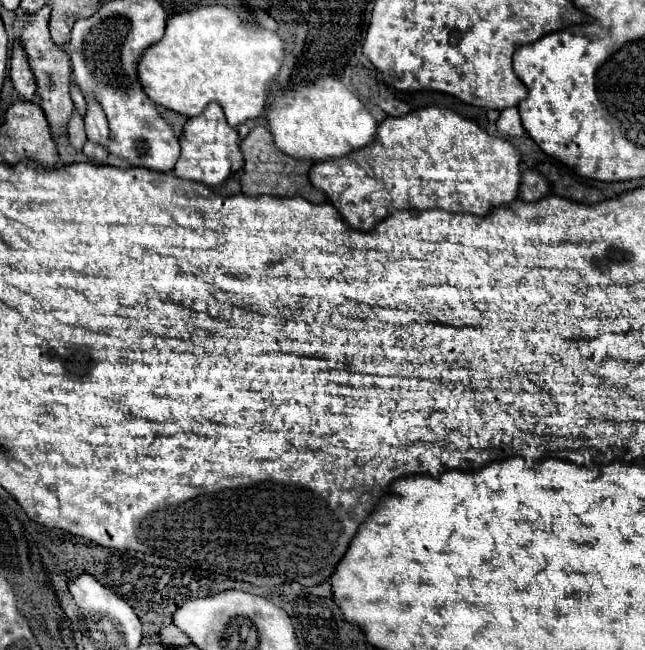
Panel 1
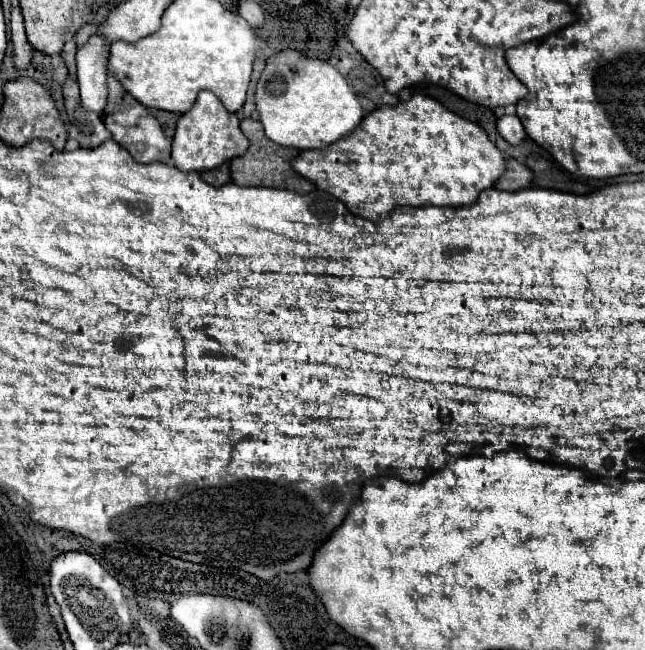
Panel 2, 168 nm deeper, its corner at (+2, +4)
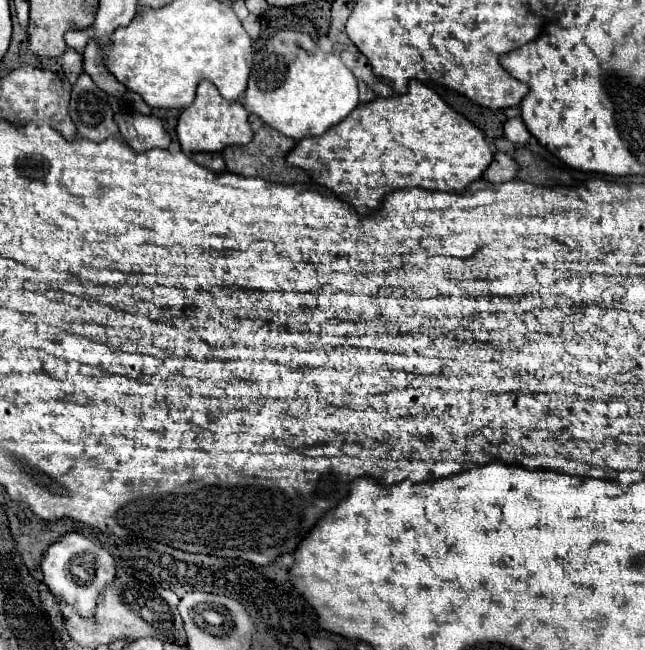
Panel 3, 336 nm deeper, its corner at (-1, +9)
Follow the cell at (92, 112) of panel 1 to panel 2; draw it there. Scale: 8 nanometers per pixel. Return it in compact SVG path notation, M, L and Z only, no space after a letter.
M91 36L85 48L77 52L77 82L81 88L81 104L87 112L101 114L107 102L107 66L105 66L107 58L105 56L107 56L107 48L101 36Z

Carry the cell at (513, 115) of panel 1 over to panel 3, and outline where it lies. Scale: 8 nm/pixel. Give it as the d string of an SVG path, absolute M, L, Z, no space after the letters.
M520 117L508 119L504 125L504 133L506 133L506 139L512 143L526 143L530 139L530 133Z

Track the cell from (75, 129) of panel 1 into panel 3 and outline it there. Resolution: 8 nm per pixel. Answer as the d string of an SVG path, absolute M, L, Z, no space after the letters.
M68 47L62 55L62 69L64 69L64 75L66 75L68 83L76 83L78 75L82 73L82 55Z

